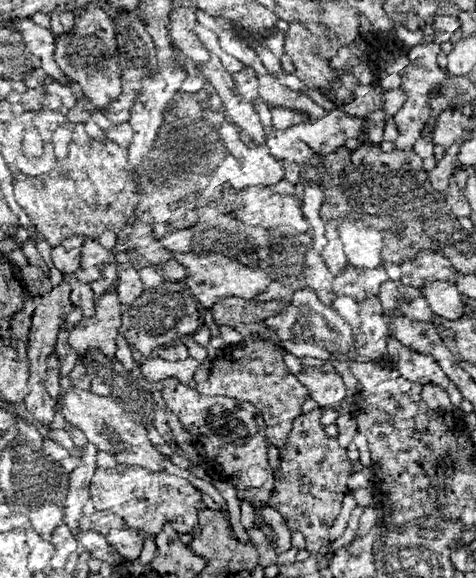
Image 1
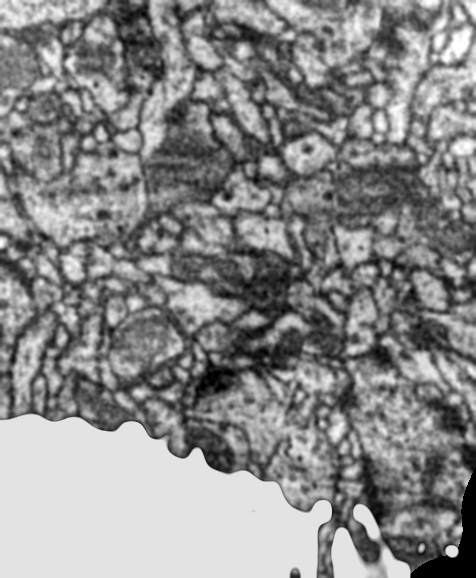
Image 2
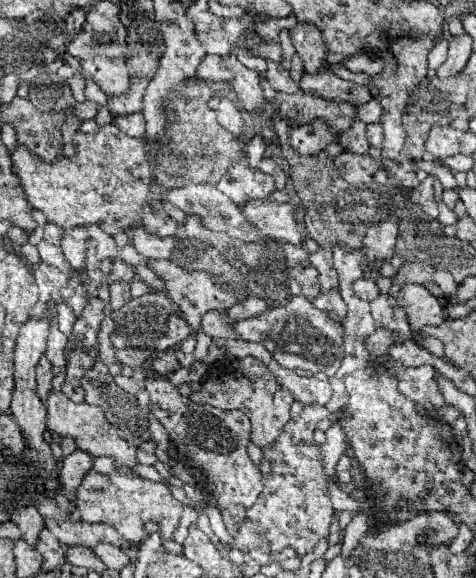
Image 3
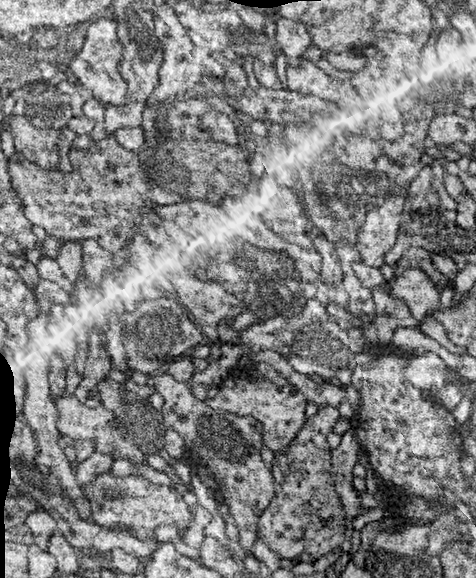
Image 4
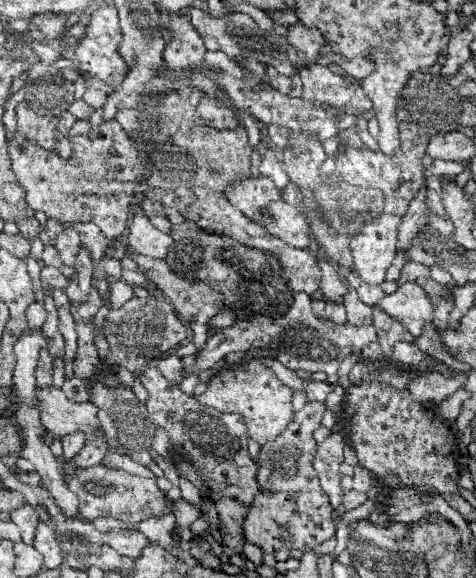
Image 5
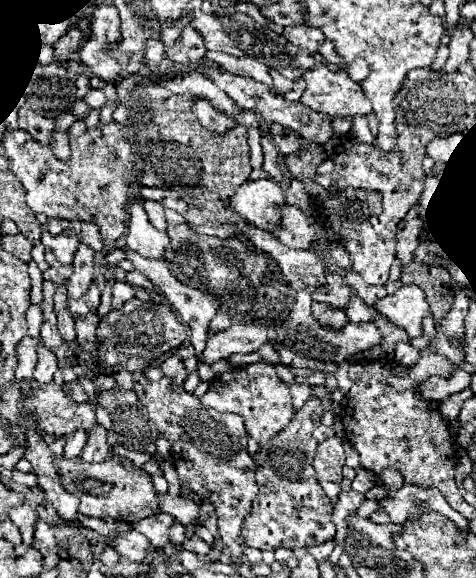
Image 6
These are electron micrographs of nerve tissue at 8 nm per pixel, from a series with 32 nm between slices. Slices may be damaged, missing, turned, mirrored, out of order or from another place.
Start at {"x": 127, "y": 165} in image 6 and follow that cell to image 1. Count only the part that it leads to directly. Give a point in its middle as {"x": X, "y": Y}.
{"x": 93, "y": 189}

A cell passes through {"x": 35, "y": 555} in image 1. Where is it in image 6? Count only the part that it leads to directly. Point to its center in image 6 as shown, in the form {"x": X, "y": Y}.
{"x": 29, "y": 561}

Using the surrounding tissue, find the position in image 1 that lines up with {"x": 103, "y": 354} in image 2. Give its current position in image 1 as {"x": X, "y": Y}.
{"x": 118, "y": 330}

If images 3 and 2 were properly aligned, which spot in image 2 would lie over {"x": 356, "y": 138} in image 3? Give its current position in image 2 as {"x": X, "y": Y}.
{"x": 359, "y": 123}

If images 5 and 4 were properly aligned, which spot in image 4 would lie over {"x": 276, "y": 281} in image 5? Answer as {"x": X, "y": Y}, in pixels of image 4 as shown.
{"x": 290, "y": 286}

